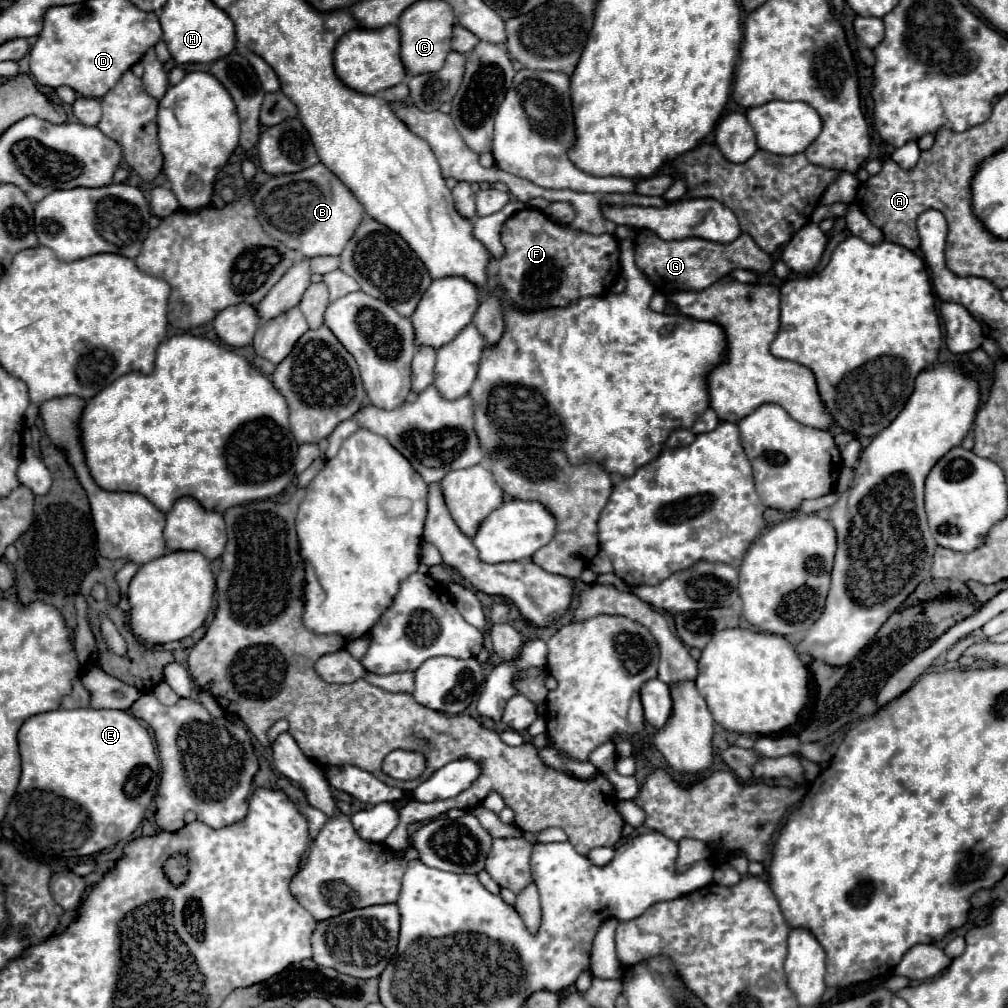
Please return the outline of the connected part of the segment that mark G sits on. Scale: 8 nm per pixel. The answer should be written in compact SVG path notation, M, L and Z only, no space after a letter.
M639 230L635 236L635 264L645 274L645 278L661 294L671 294L673 288L679 292L701 292L717 282L721 276L745 268L753 272L767 272L771 268L771 256L763 252L749 234L741 234L729 244L717 244L703 238L685 238L665 242L651 230Z

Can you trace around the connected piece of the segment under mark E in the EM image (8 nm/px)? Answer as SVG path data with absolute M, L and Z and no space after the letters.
M51 710L35 714L19 730L23 762L17 796L11 800L7 820L29 844L45 846L57 856L89 856L129 838L141 824L159 786L159 760L147 728L125 710Z

